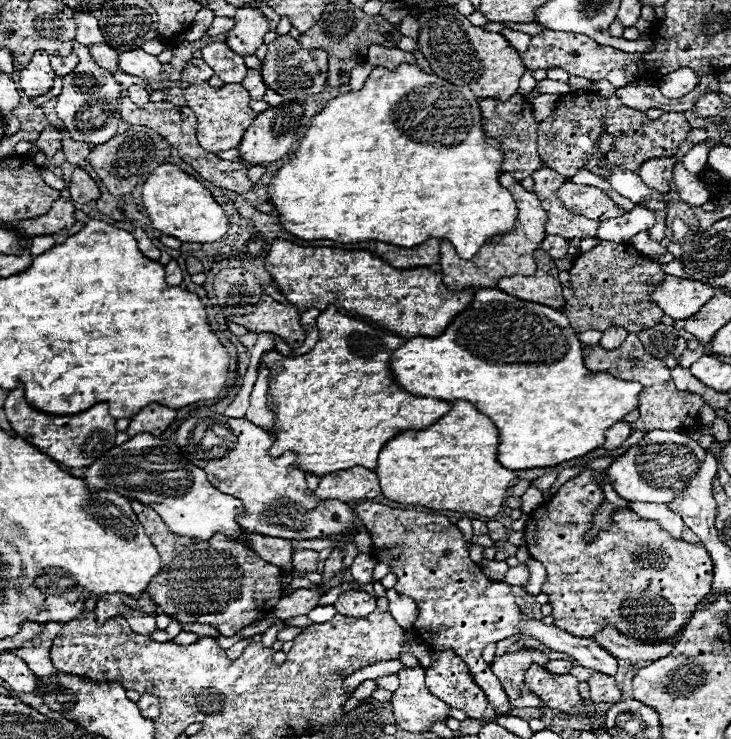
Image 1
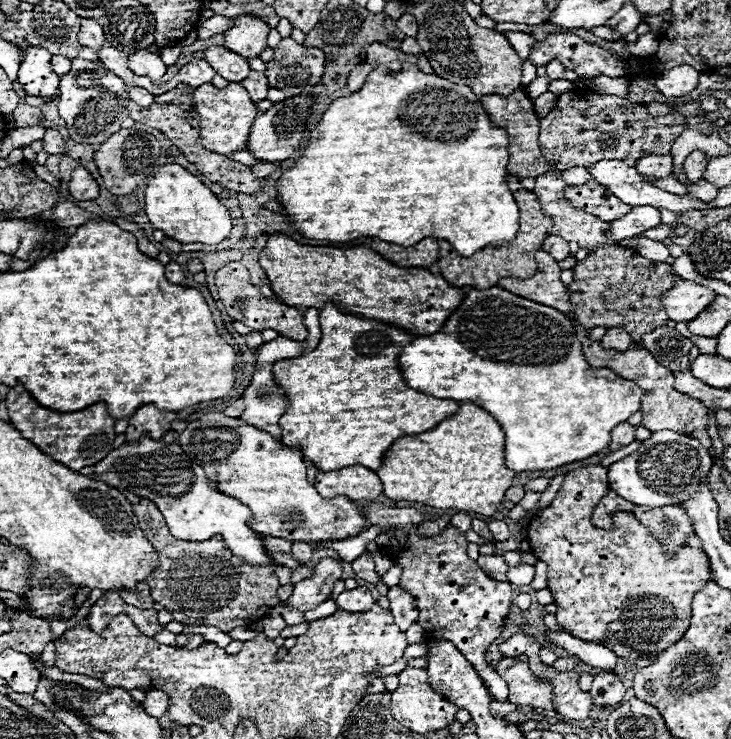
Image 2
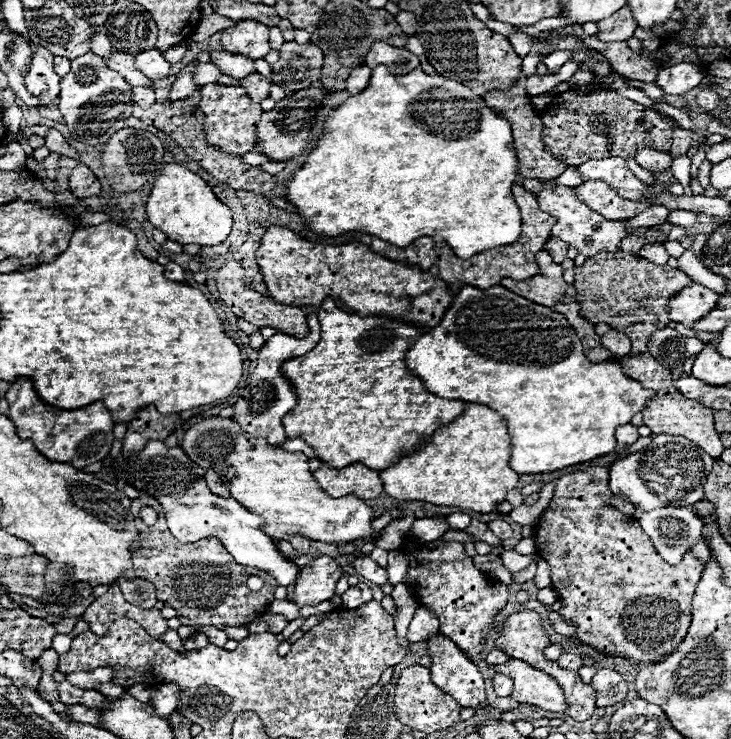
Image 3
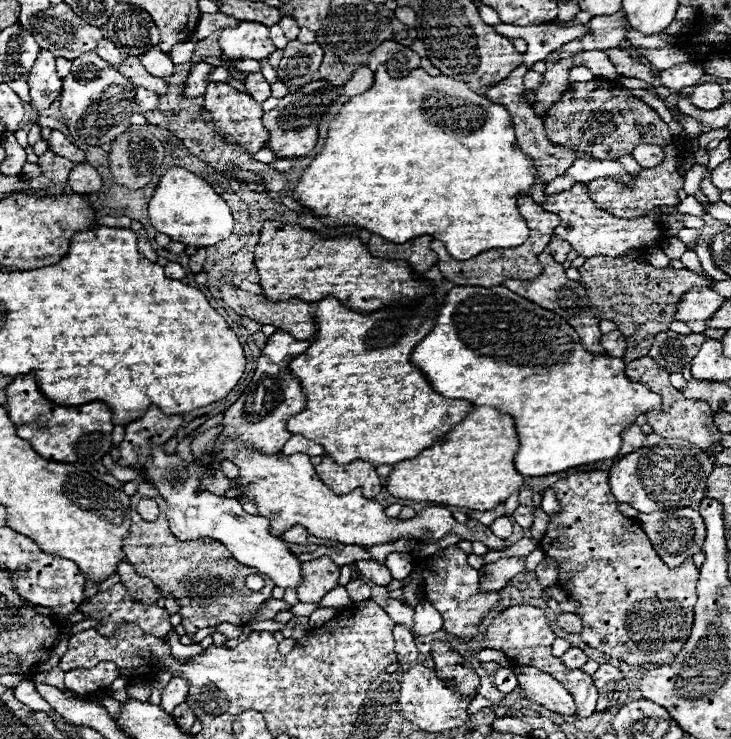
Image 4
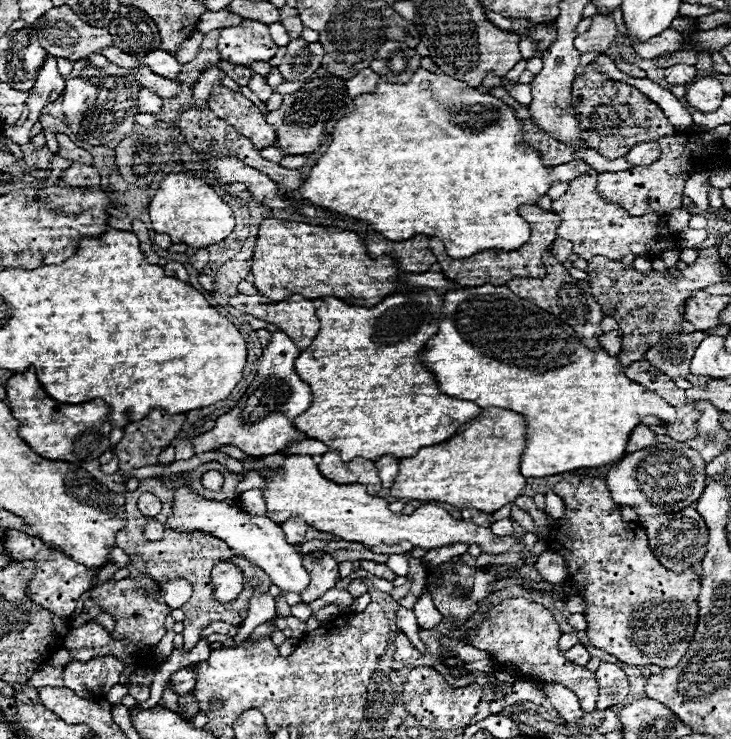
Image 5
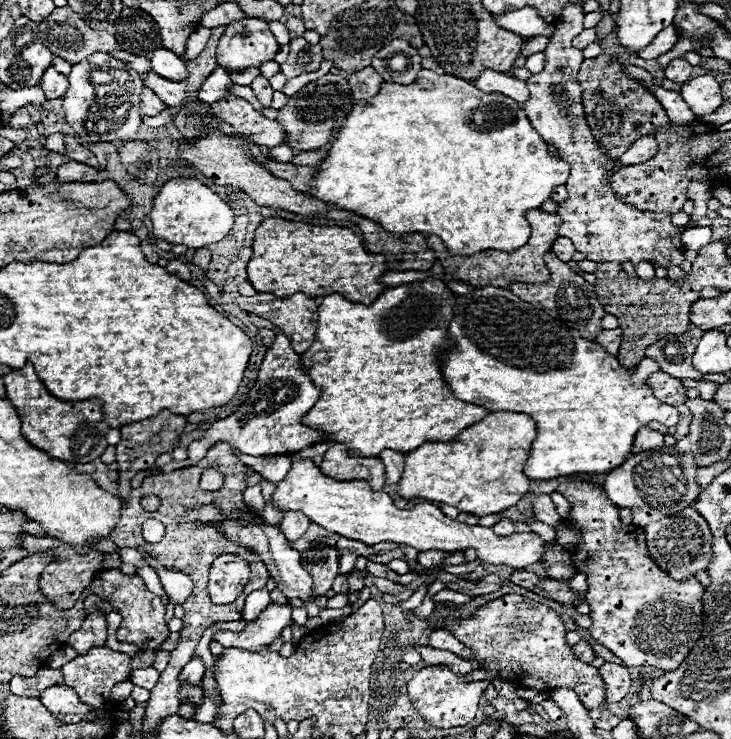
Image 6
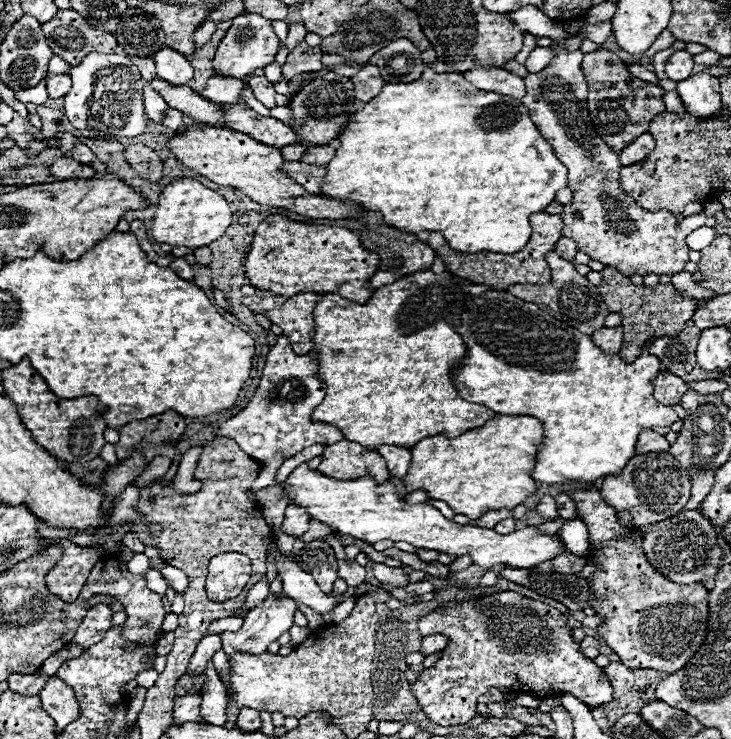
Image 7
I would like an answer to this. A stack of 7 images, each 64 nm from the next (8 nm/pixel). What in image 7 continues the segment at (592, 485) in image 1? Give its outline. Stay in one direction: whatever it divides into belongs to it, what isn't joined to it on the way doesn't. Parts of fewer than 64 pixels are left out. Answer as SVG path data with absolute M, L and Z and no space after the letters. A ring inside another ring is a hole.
M576 490L576 492L570 494L570 498L576 502L576 506L578 506L578 516L586 522L586 526L588 526L588 530L590 530L590 556L592 556L592 560L598 562L598 566L600 566L600 568L590 576L590 590L592 590L592 594L594 594L594 598L596 598L596 600L592 602L592 608L596 610L598 616L604 618L604 624L598 628L600 638L620 656L622 664L626 664L628 668L650 668L650 670L660 670L660 672L668 672L668 674L672 674L674 670L682 670L682 666L686 666L686 662L698 652L698 648L702 646L702 642L704 642L704 638L706 638L706 634L708 634L708 594L710 594L710 592L708 592L702 584L692 584L692 586L688 586L688 584L674 584L674 582L666 580L662 574L654 572L654 568L648 564L648 560L646 560L646 556L644 556L644 552L642 552L642 534L640 534L636 528L620 526L618 520L616 520L616 510L610 508L610 506L602 500L602 496L600 496L598 490Z

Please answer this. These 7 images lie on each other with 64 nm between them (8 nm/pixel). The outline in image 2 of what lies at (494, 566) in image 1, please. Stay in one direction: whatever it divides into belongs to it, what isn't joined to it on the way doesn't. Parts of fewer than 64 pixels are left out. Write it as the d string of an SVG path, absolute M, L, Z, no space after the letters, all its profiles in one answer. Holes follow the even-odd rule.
M480 556L478 560L478 566L494 580L500 580L500 582L508 582L508 564L504 562L502 556Z

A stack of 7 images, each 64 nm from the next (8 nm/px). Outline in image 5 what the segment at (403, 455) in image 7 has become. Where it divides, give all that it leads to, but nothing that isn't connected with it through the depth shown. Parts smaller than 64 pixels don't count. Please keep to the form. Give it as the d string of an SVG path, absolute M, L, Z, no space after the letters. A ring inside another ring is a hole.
M384 456L378 464L378 472L380 472L380 480L384 484L384 488L390 488L394 484L394 478L398 474L398 464L400 460L394 458L394 456Z

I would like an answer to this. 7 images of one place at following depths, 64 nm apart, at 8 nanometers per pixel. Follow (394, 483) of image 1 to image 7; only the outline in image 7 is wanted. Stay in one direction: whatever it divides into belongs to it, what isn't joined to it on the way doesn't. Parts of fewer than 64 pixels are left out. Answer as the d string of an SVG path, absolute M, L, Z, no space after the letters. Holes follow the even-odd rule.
M502 414L488 420L482 428L464 432L458 438L446 438L442 434L422 438L412 448L412 464L404 478L406 490L422 488L430 494L430 498L446 502L456 514L464 514L470 520L476 520L488 510L514 508L518 504L524 504L524 500L536 492L536 480L532 478L532 470L534 470L536 452L542 440L544 440L544 426L538 418L502 416Z

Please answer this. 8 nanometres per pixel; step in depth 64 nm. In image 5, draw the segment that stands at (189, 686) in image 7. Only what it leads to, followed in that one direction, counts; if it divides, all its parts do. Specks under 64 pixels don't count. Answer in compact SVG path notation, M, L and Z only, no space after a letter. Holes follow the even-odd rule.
M190 692L190 694L182 694L182 696L180 696L180 700L178 700L178 704L180 704L178 714L182 714L186 720L192 720L192 718L198 714L198 710L200 710L198 700L194 698L194 694L192 694L192 692Z

